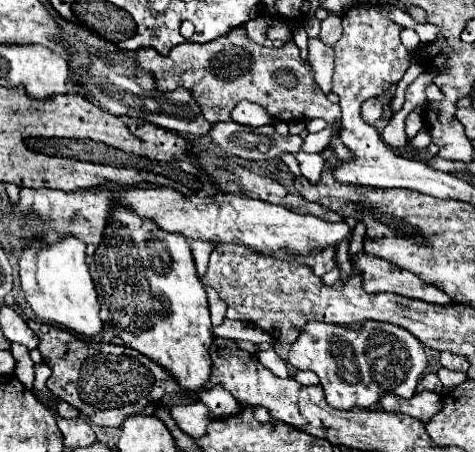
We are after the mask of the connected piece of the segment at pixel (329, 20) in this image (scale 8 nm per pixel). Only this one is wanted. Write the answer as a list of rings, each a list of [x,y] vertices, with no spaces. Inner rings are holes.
[[[326,16],[322,20],[322,28],[320,28],[320,40],[328,46],[334,46],[334,42],[338,42],[342,36],[342,20],[340,16]]]

